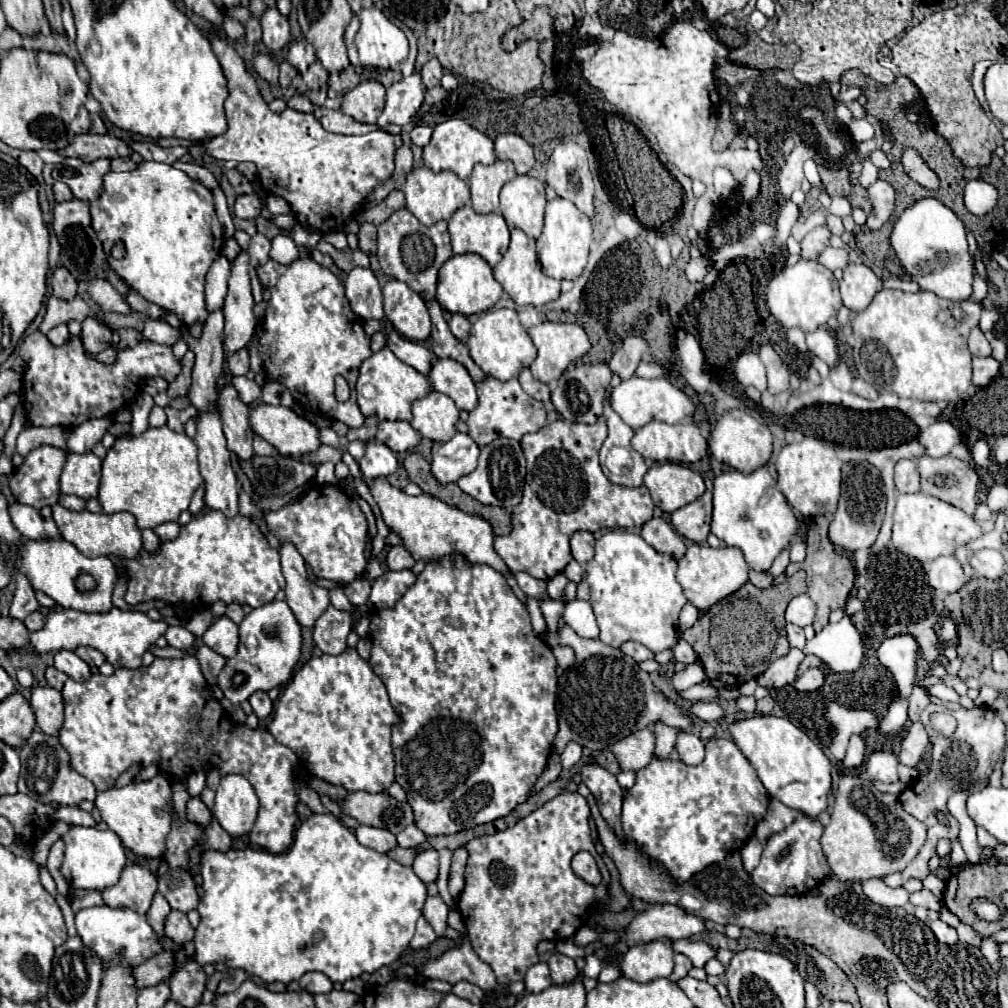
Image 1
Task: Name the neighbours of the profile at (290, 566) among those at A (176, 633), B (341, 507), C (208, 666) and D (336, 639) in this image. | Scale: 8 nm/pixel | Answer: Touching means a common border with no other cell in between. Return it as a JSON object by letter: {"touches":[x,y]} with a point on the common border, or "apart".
{"A":"apart","B":{"touches":[297,550]},"C":"apart","D":{"touches":[320,616]}}

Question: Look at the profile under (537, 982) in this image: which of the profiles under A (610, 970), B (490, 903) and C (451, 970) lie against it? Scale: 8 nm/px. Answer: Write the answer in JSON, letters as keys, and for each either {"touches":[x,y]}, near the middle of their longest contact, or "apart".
{"A":"apart","B":{"touches":[527,970]},"C":"apart"}

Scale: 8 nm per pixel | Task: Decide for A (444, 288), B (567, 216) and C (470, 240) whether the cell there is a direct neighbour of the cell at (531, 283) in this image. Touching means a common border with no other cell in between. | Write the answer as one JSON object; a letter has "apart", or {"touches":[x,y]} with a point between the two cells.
{"A":{"touches":[497,282]},"B":{"touches":[541,265]},"C":{"touches":[507,247]}}

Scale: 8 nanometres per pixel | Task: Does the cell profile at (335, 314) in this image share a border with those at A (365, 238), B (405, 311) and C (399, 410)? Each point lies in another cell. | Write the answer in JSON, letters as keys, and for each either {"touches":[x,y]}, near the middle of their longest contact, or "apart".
{"A":"apart","B":"apart","C":{"touches":[355,389]}}

